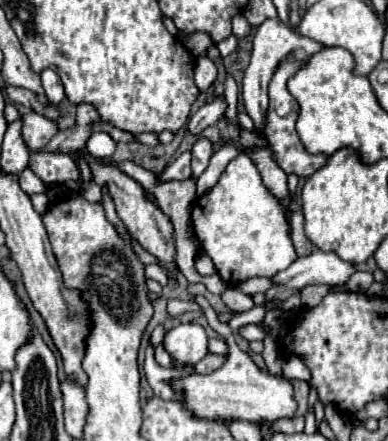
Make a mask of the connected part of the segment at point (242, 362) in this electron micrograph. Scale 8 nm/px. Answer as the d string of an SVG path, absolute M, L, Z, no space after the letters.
M201 296L194 299L203 308L205 317L209 320L209 326L217 330L221 336L229 340L229 358L227 362L211 372L211 374L189 374L183 378L171 380L173 392L181 394L181 404L185 410L189 410L195 418L201 420L213 420L213 422L251 422L251 424L271 424L281 418L293 418L297 412L297 400L293 396L293 384L283 376L273 376L269 372L263 372L247 352L239 350L239 346L233 340L231 328L217 318L217 312L209 305L208 301Z

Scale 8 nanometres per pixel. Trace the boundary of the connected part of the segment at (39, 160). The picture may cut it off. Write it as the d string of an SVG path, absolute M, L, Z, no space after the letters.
M31 152L29 168L47 186L65 184L69 180L79 180L79 166L71 154L63 152Z

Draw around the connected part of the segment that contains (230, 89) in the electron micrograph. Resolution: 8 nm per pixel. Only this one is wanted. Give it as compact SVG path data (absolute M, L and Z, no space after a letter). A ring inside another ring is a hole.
M227 74L227 76L225 76L225 98L229 100L229 112L227 112L225 116L227 116L235 126L237 126L237 120L235 120L235 114L237 114L237 94L239 94L239 88L237 88L233 76Z

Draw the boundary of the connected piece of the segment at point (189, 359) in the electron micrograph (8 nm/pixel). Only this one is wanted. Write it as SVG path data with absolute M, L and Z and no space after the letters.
M189 322L169 330L163 338L165 350L181 364L197 364L209 354L209 338L203 326Z

